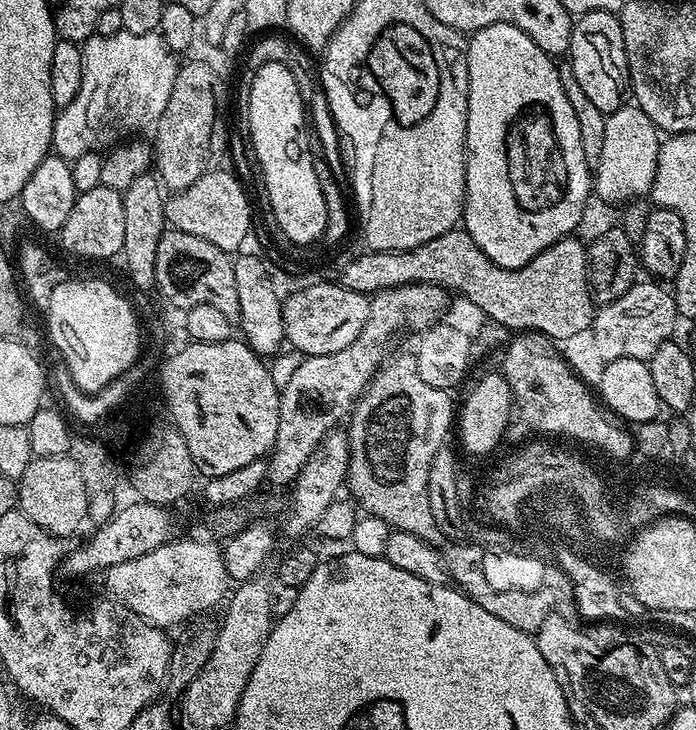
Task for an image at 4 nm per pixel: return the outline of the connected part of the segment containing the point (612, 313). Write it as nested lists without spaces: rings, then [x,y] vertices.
[[[637,282],[630,290],[626,290],[626,294],[622,294],[622,298],[599,305],[592,318],[590,337],[592,336],[592,348],[600,362],[618,358],[638,358],[646,362],[654,350],[662,346],[662,342],[673,339],[672,331],[678,315],[675,295],[669,289],[667,292],[663,283],[648,283],[652,284]]]

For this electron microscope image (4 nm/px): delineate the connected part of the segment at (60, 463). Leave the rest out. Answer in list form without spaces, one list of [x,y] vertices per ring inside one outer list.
[[[66,454],[63,456],[38,456],[26,466],[26,474],[18,481],[20,490],[19,511],[30,518],[42,530],[52,536],[69,538],[88,520],[87,483],[83,481],[82,470]]]

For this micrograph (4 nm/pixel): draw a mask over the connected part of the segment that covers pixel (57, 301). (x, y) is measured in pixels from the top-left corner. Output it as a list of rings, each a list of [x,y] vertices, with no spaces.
[[[66,278],[58,286],[54,286],[54,290],[50,294],[48,299],[48,307],[46,309],[46,315],[48,315],[48,334],[46,330],[46,336],[52,339],[52,344],[61,358],[63,364],[69,367],[70,374],[73,375],[74,382],[84,392],[92,393],[102,390],[110,382],[114,382],[120,374],[122,374],[128,367],[135,363],[141,357],[142,347],[142,324],[138,319],[136,321],[136,312],[128,305],[128,300],[124,296],[119,296],[110,285],[104,280],[72,280],[72,278]]]

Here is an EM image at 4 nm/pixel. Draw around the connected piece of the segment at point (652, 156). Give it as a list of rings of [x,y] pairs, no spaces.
[[[625,106],[607,113],[602,154],[594,166],[594,192],[612,204],[623,205],[635,197],[647,197],[656,177],[662,133],[639,106]]]

